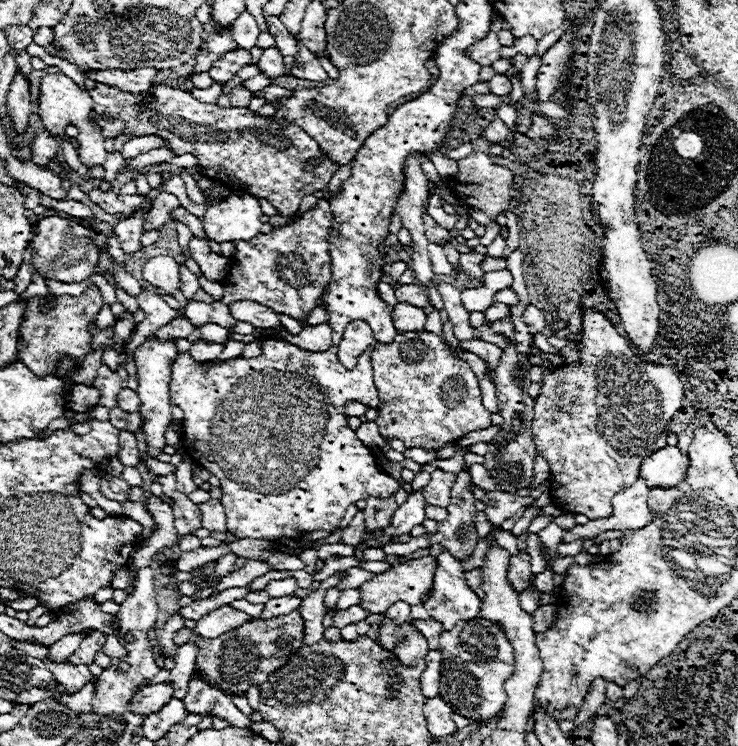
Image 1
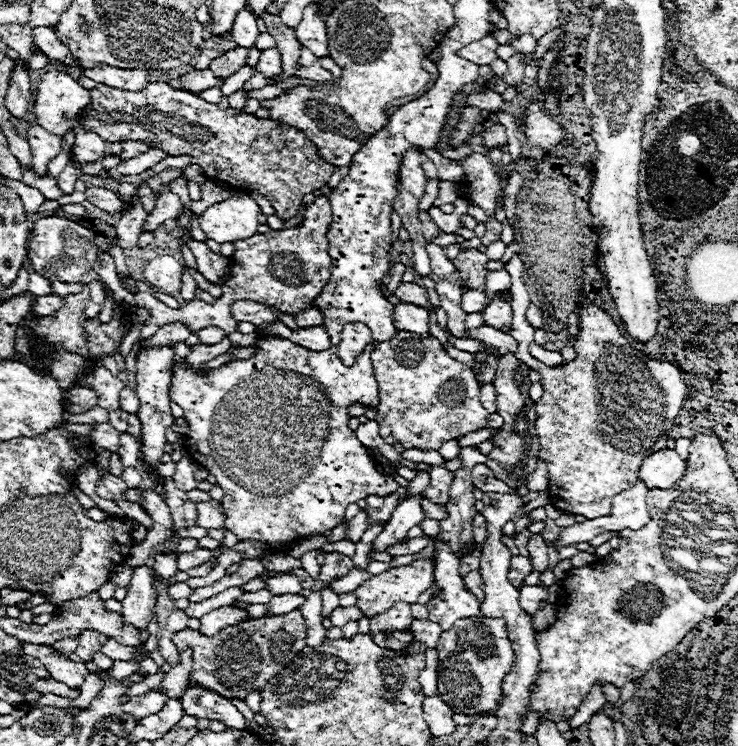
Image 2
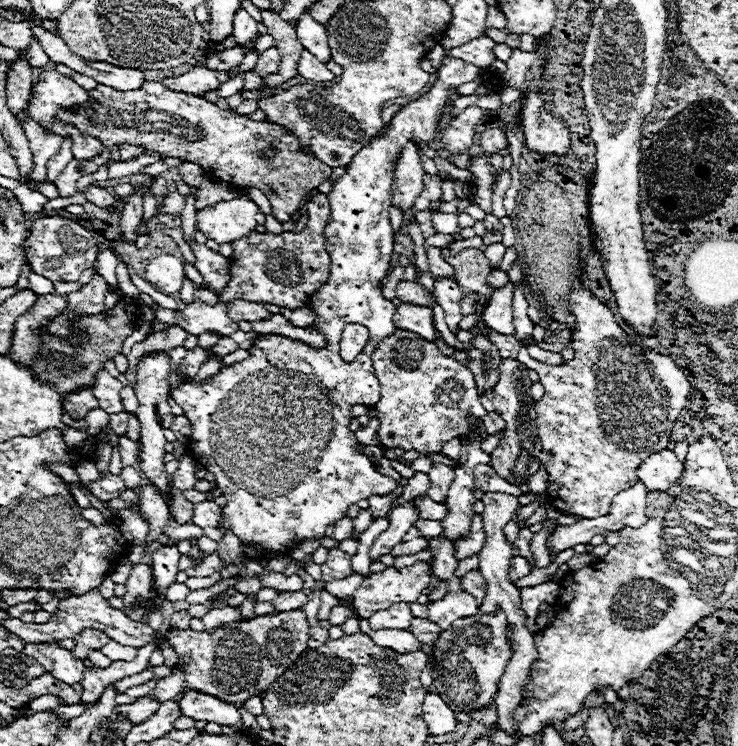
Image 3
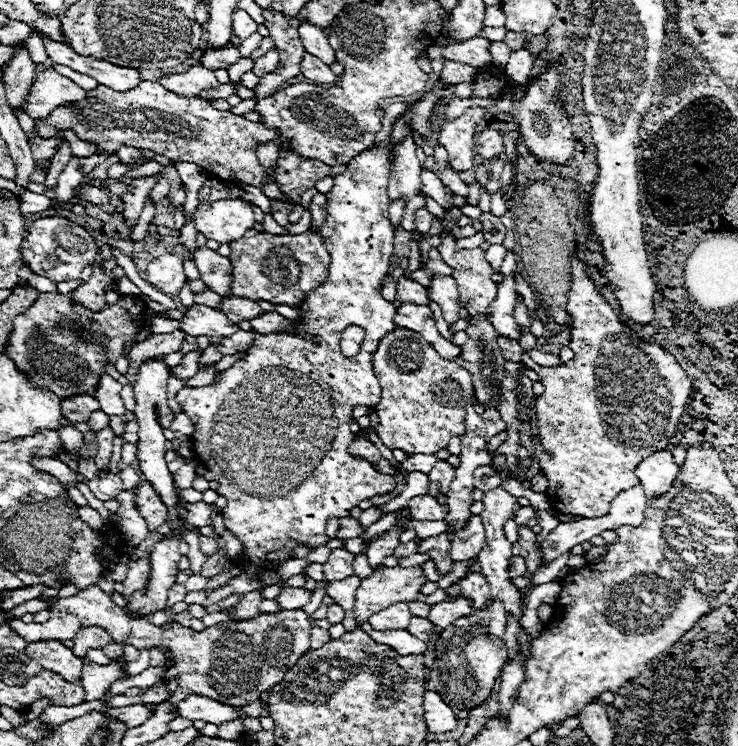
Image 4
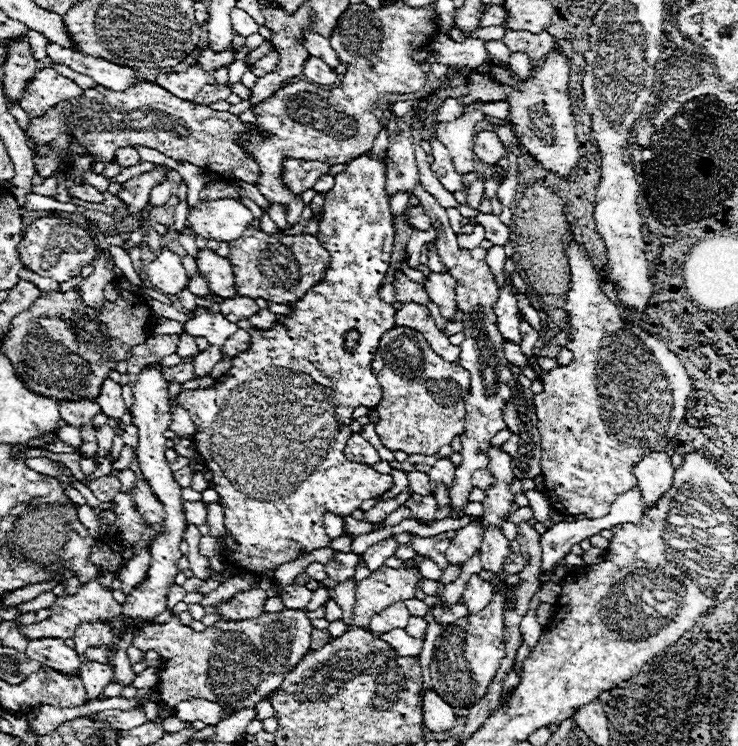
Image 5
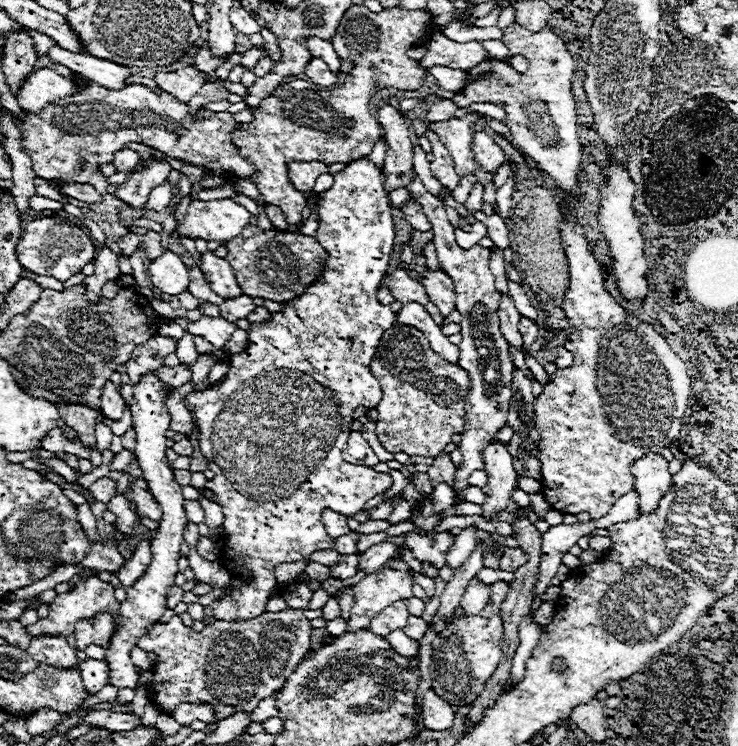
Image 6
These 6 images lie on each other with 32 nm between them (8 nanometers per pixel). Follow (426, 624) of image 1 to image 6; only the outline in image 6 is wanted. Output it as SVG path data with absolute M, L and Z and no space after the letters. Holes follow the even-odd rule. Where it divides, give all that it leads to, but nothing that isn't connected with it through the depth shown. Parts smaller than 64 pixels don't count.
M410 616L408 624L404 626L404 634L410 636L412 640L420 640L426 632L426 622L420 616Z

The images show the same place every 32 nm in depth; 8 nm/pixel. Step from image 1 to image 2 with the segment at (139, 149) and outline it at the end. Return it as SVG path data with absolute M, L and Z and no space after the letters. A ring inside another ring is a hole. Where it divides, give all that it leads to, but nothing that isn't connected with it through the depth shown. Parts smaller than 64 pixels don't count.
M124 142L122 144L122 152L120 152L120 158L122 160L128 160L128 158L136 158L144 152L148 152L150 148L144 144L144 142Z

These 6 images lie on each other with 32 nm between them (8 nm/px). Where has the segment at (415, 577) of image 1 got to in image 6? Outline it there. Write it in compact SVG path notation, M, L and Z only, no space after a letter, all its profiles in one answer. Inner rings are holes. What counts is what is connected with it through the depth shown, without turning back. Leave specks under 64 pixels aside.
M382 568L374 576L366 576L354 586L354 606L346 620L346 632L366 630L370 620L386 606L396 600L406 600L412 596L414 580L410 572Z

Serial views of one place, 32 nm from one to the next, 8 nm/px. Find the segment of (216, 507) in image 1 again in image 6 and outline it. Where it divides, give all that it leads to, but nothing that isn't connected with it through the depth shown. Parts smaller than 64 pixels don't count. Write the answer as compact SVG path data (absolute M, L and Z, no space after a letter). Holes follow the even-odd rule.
M186 500L184 508L186 508L186 516L188 516L190 522L202 524L202 520L204 520L204 510L202 510L202 506L200 506L196 500Z

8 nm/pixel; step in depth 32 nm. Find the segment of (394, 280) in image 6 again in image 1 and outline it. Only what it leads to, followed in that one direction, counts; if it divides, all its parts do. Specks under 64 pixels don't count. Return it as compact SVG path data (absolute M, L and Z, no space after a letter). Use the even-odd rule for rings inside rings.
M402 284L394 290L396 298L400 302L408 302L408 304L414 304L418 308L426 308L430 306L430 300L428 300L428 294L422 286L416 286L416 284Z

